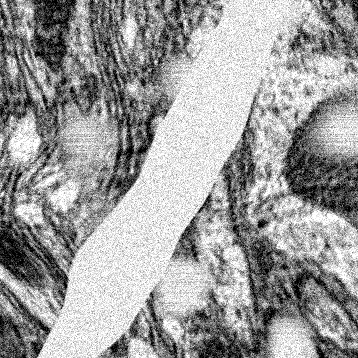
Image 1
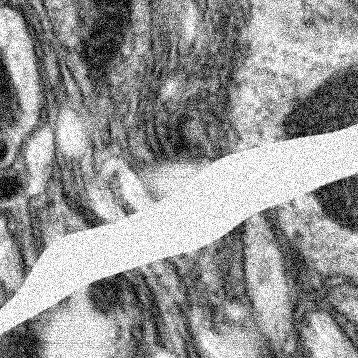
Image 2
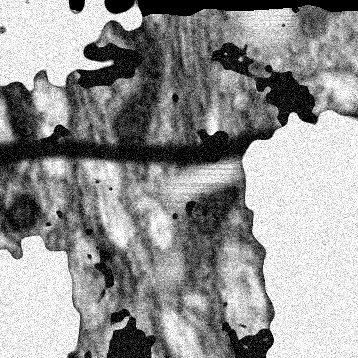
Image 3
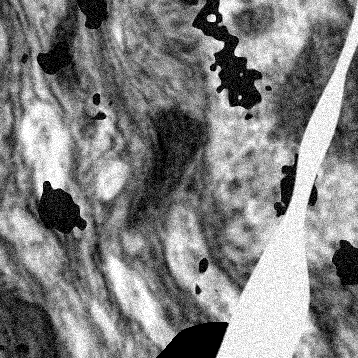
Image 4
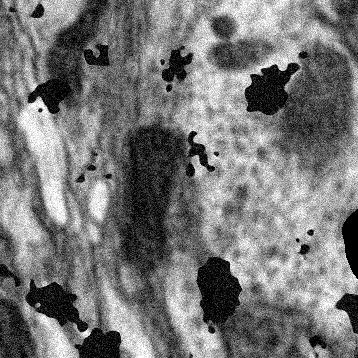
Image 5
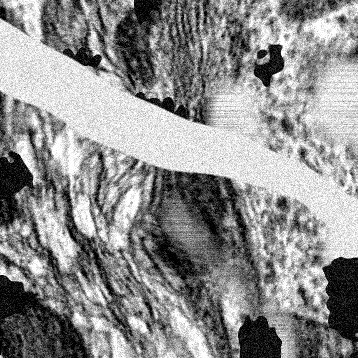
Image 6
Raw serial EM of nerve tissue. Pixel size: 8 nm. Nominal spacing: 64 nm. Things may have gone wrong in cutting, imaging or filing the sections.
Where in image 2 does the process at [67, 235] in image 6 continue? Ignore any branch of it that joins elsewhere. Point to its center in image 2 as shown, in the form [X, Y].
[100, 299]

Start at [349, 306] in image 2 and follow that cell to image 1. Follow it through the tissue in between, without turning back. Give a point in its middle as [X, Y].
[323, 312]

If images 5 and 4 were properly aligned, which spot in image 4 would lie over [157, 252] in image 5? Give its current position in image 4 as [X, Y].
[161, 219]

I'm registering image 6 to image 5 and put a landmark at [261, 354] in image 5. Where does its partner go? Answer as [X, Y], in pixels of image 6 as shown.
[308, 356]

